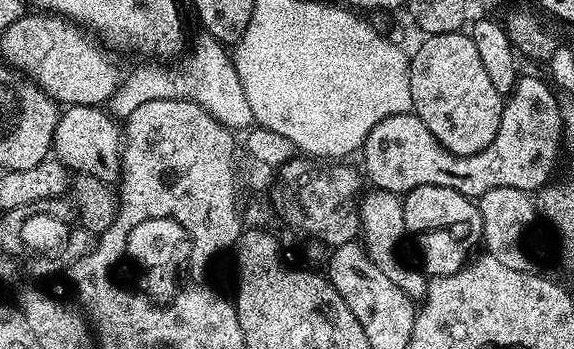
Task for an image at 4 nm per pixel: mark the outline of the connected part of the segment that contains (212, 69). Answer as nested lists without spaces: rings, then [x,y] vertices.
[[[200,32],[197,35],[190,46],[191,51],[189,49],[179,62],[162,63],[157,59],[147,59],[141,61],[128,76],[126,74],[119,89],[106,102],[105,107],[110,115],[118,121],[125,121],[137,111],[138,106],[153,99],[181,99],[205,107],[218,122],[232,131],[251,129],[255,125],[255,116],[245,96],[245,89],[241,86],[240,76],[237,75],[234,58],[226,46],[208,33]]]

